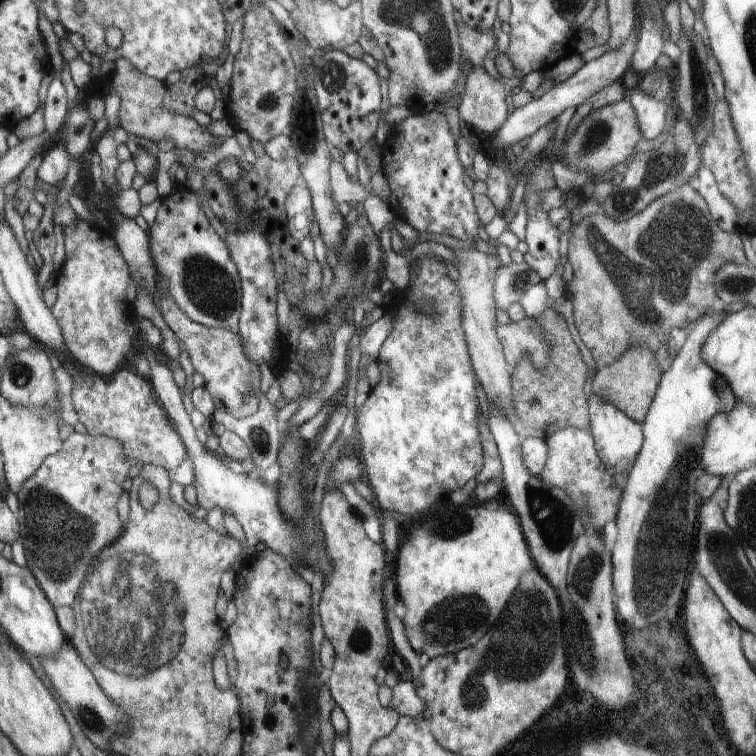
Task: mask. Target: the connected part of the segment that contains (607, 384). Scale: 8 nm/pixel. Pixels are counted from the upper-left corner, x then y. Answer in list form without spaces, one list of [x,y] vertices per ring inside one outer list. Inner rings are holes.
[[[631,346],[623,352],[623,356],[619,356],[619,360],[615,360],[613,364],[609,364],[593,374],[591,392],[593,392],[593,396],[599,396],[599,400],[613,404],[615,408],[619,408],[619,412],[625,412],[629,418],[633,418],[635,422],[641,424],[655,398],[661,376],[663,376],[663,372],[657,364],[655,352],[651,352],[651,348]]]

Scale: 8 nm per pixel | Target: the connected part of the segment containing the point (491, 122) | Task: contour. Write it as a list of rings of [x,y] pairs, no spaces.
[[[473,66],[471,72],[467,74],[467,82],[465,82],[465,94],[461,98],[461,104],[459,104],[459,114],[463,118],[463,122],[475,130],[475,132],[485,132],[485,134],[493,134],[497,132],[505,120],[509,118],[507,116],[507,104],[509,104],[509,92],[515,90],[515,80],[517,78],[493,78],[489,76],[483,66]]]

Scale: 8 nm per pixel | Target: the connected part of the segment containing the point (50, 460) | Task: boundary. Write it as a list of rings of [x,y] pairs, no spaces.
[[[73,432],[57,454],[45,458],[45,464],[41,464],[39,472],[35,472],[17,496],[27,566],[57,606],[61,626],[69,638],[73,638],[79,628],[73,606],[85,586],[89,568],[99,564],[101,552],[117,544],[127,532],[117,504],[125,492],[123,482],[131,466],[125,456],[125,446],[119,440]]]

